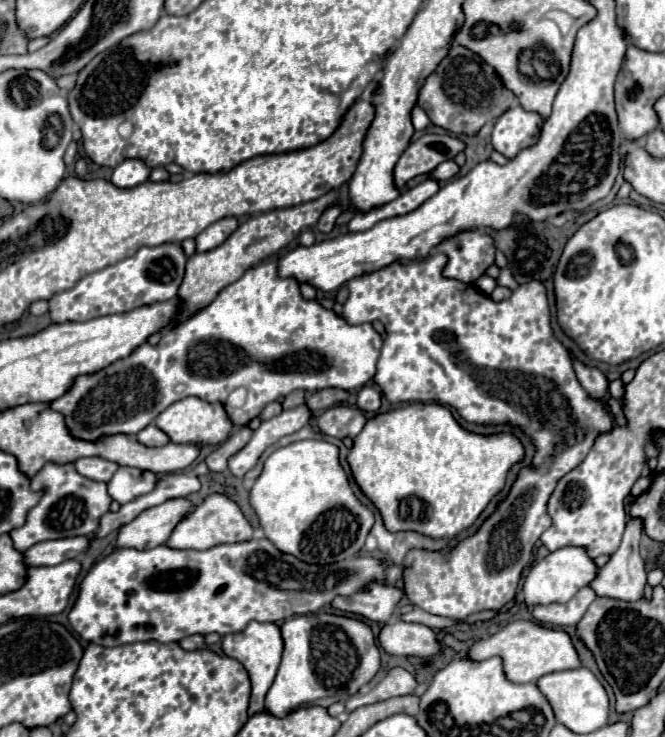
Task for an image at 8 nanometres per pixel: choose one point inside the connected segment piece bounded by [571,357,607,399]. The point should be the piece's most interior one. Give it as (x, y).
(595, 383)

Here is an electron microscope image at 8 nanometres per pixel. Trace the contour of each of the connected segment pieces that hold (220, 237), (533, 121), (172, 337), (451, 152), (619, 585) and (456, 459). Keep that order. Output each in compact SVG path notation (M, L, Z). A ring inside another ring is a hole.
M225 217L225 219L219 219L217 223L209 225L205 231L201 231L195 237L197 253L205 253L205 251L219 247L237 227L239 227L239 221L235 217Z
M521 105L505 111L493 129L493 147L507 159L515 159L519 151L537 143L541 131L541 115L525 111Z
M271 257L271 259L263 261L263 263L259 263L259 265L251 267L251 269L247 269L245 275L243 275L239 281L235 281L235 283L223 287L223 289L219 291L219 295L215 297L213 303L209 303L205 309L201 309L199 313L195 313L191 319L187 319L185 323L177 325L175 329L163 333L159 345L143 343L143 345L139 345L131 355L113 361L111 365L103 367L101 371L91 373L91 375L79 375L79 377L75 377L73 385L69 387L69 391L67 391L65 395L61 395L59 399L51 401L49 407L65 417L65 425L67 425L67 431L69 431L71 437L81 439L81 441L99 441L99 439L103 439L103 437L119 435L119 433L137 435L141 429L145 429L147 425L151 425L151 423L153 423L153 421L155 421L169 405L173 405L175 401L181 401L181 399L185 399L185 397L191 397L191 395L193 395L193 397L199 397L199 399L203 399L203 401L209 401L209 403L221 403L221 405L225 405L227 395L229 395L235 387L245 387L245 389L249 391L247 403L245 403L243 407L239 407L239 409L237 409L237 407L225 407L225 411L227 411L229 419L233 421L233 425L243 427L243 425L247 425L251 419L255 419L267 403L277 401L279 397L285 397L285 395L289 395L289 393L295 391L295 389L303 389L303 391L319 391L319 389L327 389L327 387L339 387L339 389L355 391L357 387L367 385L367 383L373 379L373 375L375 375L375 363L377 363L379 353L381 353L381 335L371 327L371 323L351 325L351 323L347 323L343 317L337 317L335 311L321 307L315 299L305 299L305 297L301 295L299 281L293 279L293 277L285 277L285 279L279 277L277 267L279 267L279 257Z
M425 133L421 135L415 143L411 143L401 159L397 161L393 169L393 179L395 187L399 191L405 189L407 181L419 175L431 175L431 171L447 161L453 159L459 151L463 151L465 145L463 141L451 137L451 135L437 135L437 133Z
M629 519L621 547L611 555L607 565L597 571L597 577L589 583L589 587L603 597L615 599L641 599L647 569L639 551L641 543L641 521Z
M411 403L411 405L399 407L399 409L393 409L393 411L387 411L387 413L377 413L373 417L369 417L363 431L353 439L353 447L349 449L349 455L347 455L347 463L351 467L351 473L357 481L357 485L371 499L371 503L379 509L385 527L389 531L409 531L409 529L413 529L413 531L419 531L419 533L429 535L429 537L447 537L447 535L453 537L459 531L467 529L479 517L479 513L485 509L485 505L491 501L491 497L503 489L507 469L511 465L515 465L517 461L521 461L521 459L523 459L523 445L513 435L489 435L489 437L485 437L485 435L469 433L453 419L451 411L443 405L439 405L439 403Z

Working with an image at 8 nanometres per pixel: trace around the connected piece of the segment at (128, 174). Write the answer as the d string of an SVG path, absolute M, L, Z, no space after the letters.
M125 159L119 167L113 169L111 183L121 187L121 189L135 187L137 183L145 183L147 181L149 171L151 169L143 161L139 161L139 159Z

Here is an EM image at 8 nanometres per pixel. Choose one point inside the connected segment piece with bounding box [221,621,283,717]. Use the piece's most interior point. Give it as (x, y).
(258, 647)

